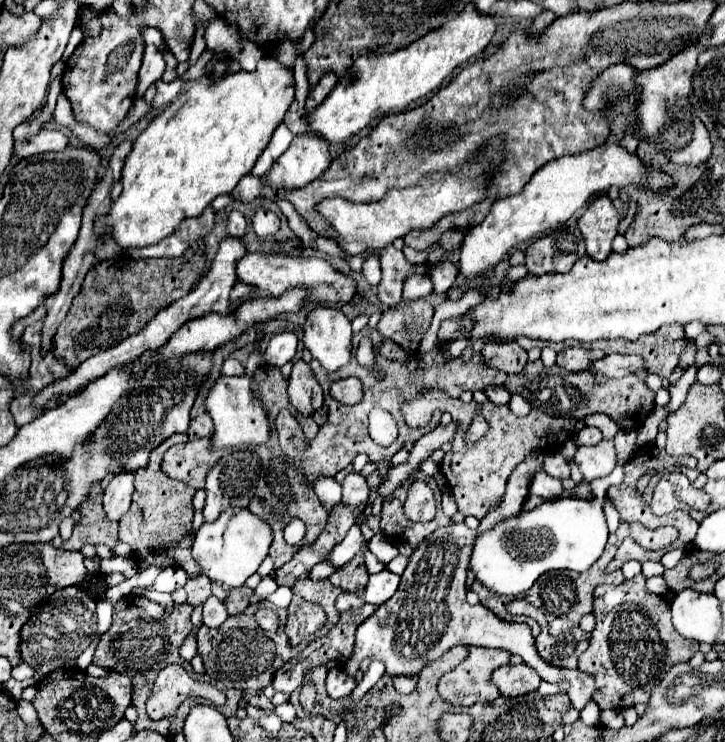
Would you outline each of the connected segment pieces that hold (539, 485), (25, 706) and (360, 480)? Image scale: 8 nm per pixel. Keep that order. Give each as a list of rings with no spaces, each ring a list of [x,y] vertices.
[[[539,470],[531,482],[531,494],[535,496],[541,496],[545,500],[555,500],[559,498],[563,492],[563,486],[557,478],[551,478],[547,472]]]
[[[19,700],[17,702],[17,712],[19,712],[19,716],[29,724],[29,726],[33,726],[33,724],[39,724],[39,718],[37,718],[37,712],[35,712],[35,708],[33,708],[33,704],[31,702],[25,702],[25,700]]]
[[[347,474],[343,480],[343,504],[363,506],[369,496],[369,484],[363,474]]]

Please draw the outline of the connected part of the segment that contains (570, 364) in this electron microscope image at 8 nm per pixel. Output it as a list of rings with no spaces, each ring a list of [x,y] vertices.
[[[573,346],[573,348],[567,348],[557,354],[557,364],[571,370],[571,372],[587,370],[593,364],[593,352],[579,348],[579,346]]]

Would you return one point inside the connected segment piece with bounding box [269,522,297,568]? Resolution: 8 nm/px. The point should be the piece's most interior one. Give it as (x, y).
(280, 551)

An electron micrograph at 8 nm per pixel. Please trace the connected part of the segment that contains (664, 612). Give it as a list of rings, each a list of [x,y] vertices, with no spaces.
[[[639,574],[631,580],[625,580],[619,586],[599,586],[595,590],[595,602],[593,602],[593,612],[597,618],[595,630],[591,632],[591,642],[589,648],[579,656],[579,670],[585,670],[595,678],[597,690],[593,694],[593,700],[597,702],[599,710],[621,710],[635,706],[639,702],[647,702],[655,684],[659,684],[661,676],[677,662],[689,662],[691,656],[699,650],[699,642],[687,640],[679,636],[671,624],[671,610],[665,604],[661,596],[651,594],[645,588],[645,576]]]

